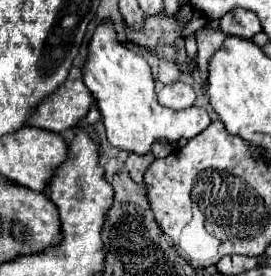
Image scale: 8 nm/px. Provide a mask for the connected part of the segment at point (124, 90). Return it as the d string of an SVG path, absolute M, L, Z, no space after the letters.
M107 20L97 26L89 42L89 58L83 70L83 80L103 116L107 140L119 150L145 156L151 152L151 146L155 142L171 144L181 138L191 140L211 124L205 108L191 106L189 110L175 112L161 106L155 96L155 84L147 60L139 52L121 44Z

